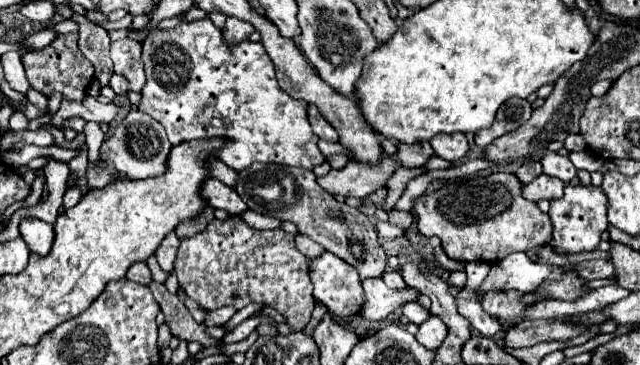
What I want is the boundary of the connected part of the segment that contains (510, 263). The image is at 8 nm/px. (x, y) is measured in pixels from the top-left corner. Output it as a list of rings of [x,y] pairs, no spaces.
[[[515,252],[503,258],[501,262],[491,264],[489,276],[483,280],[479,298],[491,288],[497,290],[519,290],[519,292],[531,292],[535,290],[541,280],[557,278],[563,272],[561,266],[549,266],[549,264],[537,264],[531,262],[525,252]]]

